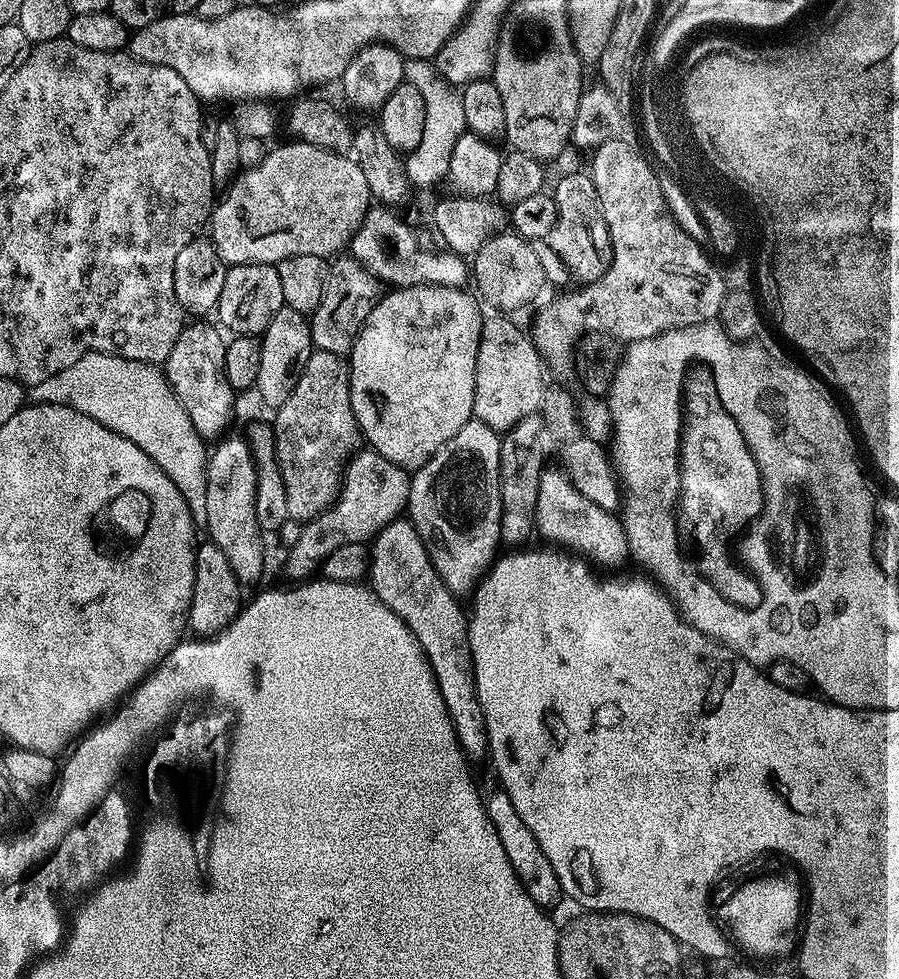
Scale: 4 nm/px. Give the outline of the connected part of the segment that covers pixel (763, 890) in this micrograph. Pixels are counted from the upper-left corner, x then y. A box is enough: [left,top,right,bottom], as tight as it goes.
[718,863,806,960]

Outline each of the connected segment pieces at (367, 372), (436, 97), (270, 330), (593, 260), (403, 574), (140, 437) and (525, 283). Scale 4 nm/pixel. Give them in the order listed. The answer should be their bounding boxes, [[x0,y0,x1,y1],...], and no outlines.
[[348,284,484,470],[406,60,466,189],[255,306,314,410],[548,171,612,285],[370,519,487,758],[26,352,210,529],[470,234,546,314]]

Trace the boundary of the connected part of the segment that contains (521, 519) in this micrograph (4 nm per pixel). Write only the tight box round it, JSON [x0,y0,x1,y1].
[500,415,545,546]

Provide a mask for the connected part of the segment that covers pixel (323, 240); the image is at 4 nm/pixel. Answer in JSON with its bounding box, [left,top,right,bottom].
[210,142,373,266]

